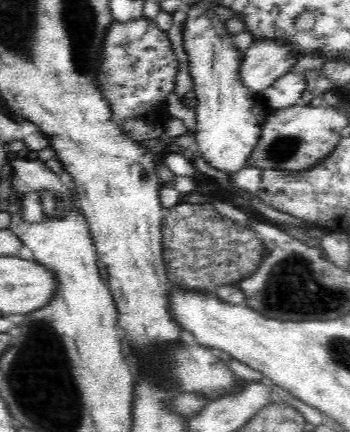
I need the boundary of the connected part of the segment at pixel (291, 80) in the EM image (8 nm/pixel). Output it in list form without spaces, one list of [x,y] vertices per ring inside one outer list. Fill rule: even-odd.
[[[290,71],[262,91],[269,113],[300,103],[302,92],[307,89],[305,75]]]

